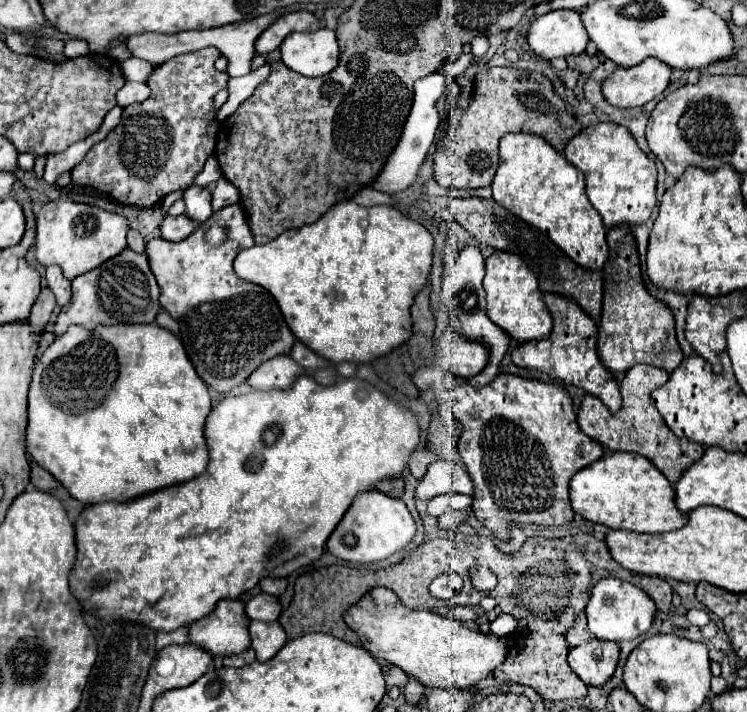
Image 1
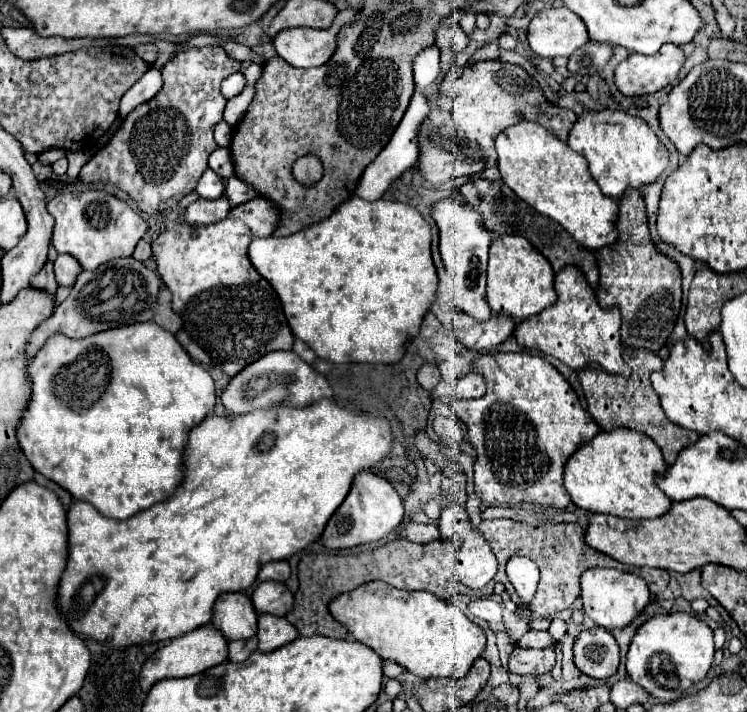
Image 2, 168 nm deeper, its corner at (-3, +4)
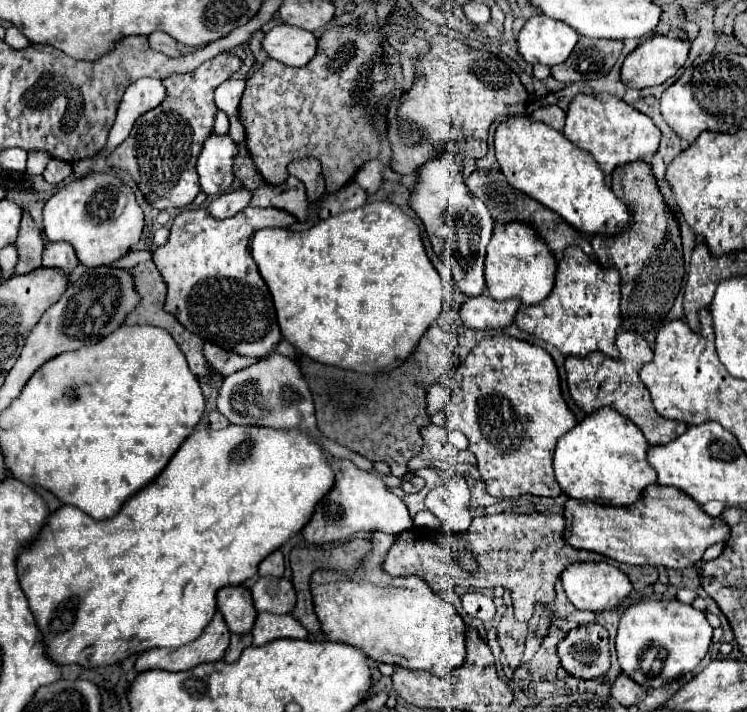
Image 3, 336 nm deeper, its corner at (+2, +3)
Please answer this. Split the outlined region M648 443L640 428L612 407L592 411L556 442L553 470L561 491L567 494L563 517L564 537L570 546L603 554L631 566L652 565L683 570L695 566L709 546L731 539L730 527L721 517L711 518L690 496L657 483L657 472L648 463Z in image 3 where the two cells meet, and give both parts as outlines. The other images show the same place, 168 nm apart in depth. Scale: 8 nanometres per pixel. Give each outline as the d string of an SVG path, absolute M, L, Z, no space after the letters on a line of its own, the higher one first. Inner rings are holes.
M602 407L578 421L570 432L561 436L556 442L553 456L555 478L561 491L564 491L569 498L614 507L629 507L630 504L635 504L641 499L643 491L649 487L649 484L657 483L657 472L648 463L648 447L646 438L636 424L614 408Z
M658 483L649 484L641 499L629 507L614 507L568 497L563 517L563 535L570 546L597 552L631 566L652 565L683 570L694 567L709 546L731 539L730 527L721 517L709 517L684 492Z

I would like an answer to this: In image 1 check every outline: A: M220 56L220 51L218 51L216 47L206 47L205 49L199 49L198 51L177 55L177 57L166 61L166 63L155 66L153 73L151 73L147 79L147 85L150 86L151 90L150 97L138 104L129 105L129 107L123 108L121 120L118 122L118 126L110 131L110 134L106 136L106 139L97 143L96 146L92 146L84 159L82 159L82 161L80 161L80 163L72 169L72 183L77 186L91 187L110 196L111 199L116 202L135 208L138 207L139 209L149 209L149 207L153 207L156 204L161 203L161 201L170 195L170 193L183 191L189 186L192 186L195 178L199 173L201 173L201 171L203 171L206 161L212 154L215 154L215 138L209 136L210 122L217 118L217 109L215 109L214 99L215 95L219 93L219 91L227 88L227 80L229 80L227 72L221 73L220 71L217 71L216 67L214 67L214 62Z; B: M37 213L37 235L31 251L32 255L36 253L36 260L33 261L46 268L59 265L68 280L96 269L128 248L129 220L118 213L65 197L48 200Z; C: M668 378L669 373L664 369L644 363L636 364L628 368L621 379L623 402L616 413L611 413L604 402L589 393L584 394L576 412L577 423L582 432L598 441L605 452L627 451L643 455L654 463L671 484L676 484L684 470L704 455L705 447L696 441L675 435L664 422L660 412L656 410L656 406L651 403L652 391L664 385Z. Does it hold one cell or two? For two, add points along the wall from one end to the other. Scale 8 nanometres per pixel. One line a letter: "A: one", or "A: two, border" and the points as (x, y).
A: one
B: one
C: one

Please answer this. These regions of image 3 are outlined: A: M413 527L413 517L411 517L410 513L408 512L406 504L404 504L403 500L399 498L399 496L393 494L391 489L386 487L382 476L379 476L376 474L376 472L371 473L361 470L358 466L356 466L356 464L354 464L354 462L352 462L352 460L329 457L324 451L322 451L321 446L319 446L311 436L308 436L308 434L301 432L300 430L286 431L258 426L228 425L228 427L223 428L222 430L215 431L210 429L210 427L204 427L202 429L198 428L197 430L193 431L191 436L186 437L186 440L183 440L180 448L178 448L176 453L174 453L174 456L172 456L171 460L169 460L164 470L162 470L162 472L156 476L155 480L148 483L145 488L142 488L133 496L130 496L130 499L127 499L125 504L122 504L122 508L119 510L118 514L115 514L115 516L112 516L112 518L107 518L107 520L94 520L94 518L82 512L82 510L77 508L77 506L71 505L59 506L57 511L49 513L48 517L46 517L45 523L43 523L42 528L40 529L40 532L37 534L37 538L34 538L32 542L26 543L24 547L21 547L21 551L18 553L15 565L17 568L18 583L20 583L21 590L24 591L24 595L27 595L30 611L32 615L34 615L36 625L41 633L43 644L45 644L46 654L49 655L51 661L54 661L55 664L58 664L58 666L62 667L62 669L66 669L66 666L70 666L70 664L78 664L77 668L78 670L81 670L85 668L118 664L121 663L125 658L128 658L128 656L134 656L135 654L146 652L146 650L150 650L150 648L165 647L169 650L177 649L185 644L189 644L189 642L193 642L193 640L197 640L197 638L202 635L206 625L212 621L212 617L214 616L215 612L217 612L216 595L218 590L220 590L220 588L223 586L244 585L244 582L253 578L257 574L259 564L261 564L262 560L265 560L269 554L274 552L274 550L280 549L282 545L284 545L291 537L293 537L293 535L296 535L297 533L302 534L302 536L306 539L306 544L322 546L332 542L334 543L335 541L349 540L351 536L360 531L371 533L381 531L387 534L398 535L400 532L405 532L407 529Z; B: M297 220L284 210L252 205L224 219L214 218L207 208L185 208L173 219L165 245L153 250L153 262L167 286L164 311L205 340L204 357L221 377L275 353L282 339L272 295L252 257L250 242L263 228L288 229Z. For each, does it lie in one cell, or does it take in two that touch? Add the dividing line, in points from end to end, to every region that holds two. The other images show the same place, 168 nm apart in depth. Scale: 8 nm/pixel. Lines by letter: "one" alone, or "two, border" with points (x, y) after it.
A: two, border (328, 456), (327, 463), (333, 472), (333, 483), (315, 504), (301, 532)
B: two, border (205, 342), (209, 341), (240, 355), (257, 356), (260, 358)

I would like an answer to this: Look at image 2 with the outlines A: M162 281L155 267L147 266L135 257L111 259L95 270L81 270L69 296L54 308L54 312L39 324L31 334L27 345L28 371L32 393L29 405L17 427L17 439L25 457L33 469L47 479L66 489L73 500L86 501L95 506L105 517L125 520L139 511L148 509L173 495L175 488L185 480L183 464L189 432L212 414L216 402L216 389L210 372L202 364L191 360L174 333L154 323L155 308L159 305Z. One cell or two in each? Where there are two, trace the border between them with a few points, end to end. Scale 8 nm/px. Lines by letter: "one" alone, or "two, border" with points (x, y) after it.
A: two, border (152, 321), (114, 326), (81, 338), (68, 337), (58, 331), (44, 343), (31, 360)

